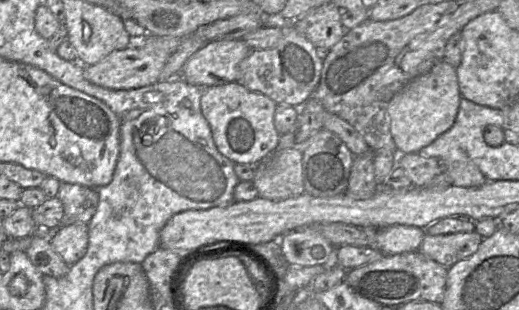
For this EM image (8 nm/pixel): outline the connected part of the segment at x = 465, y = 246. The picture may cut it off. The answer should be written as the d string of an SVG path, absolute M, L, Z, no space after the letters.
M476 231L435 236L426 233L418 251L449 268L472 256L483 239Z

